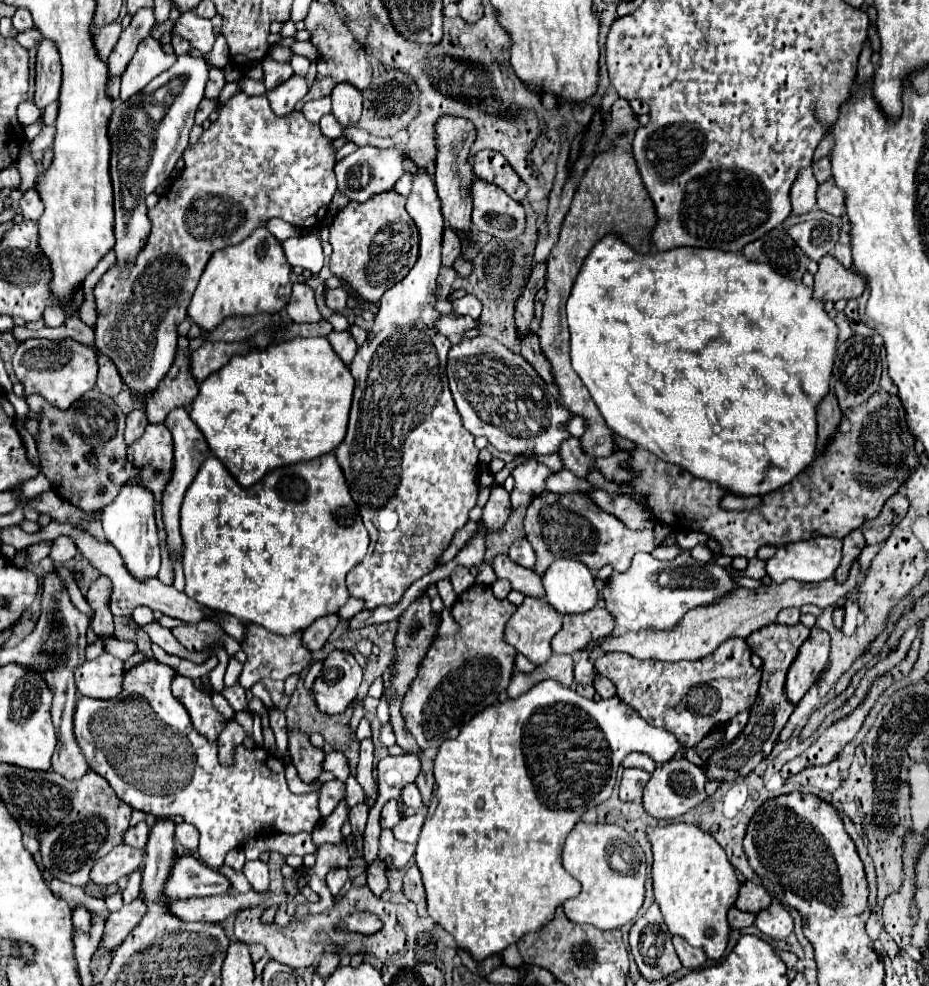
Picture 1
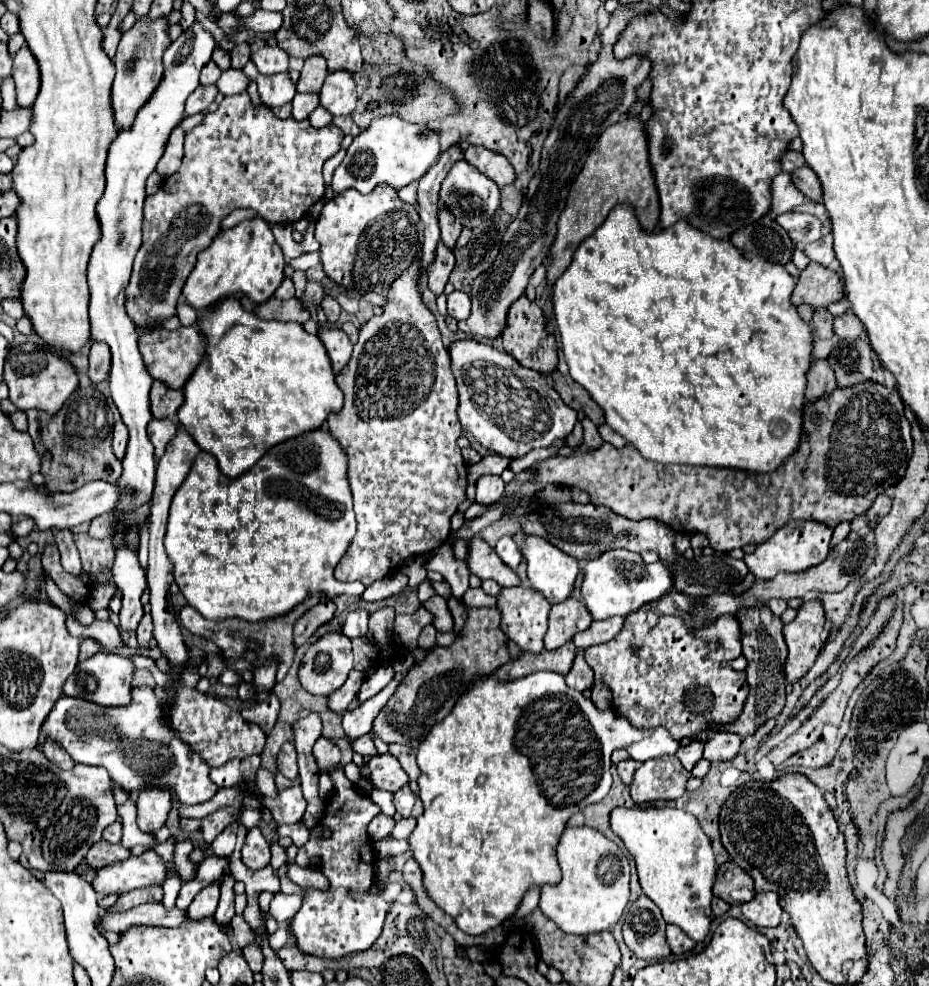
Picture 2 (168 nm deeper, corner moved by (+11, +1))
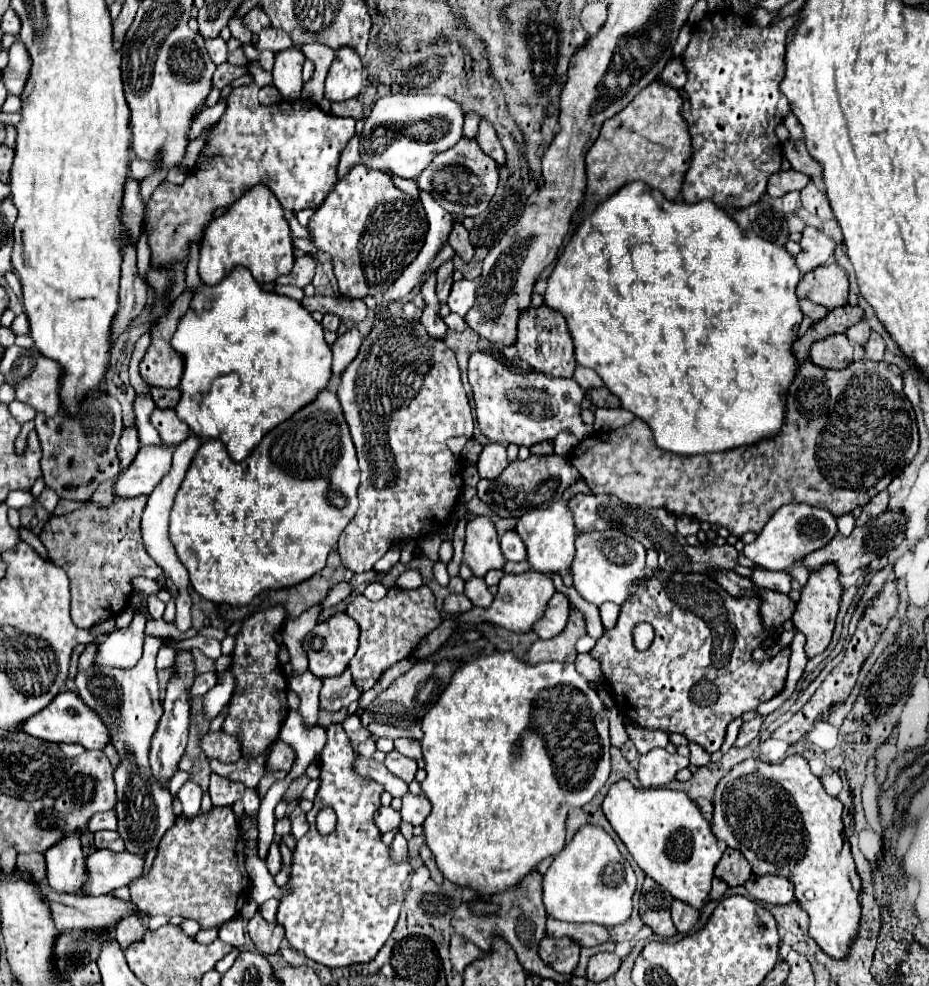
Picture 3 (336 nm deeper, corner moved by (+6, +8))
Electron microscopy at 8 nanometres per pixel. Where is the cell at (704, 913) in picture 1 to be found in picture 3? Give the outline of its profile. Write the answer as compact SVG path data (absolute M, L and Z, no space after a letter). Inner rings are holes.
M623 779L609 789L603 801L603 813L643 873L667 889L673 899L701 913L709 901L713 869L723 849L697 805L691 803L683 791L673 791L669 787L635 789Z

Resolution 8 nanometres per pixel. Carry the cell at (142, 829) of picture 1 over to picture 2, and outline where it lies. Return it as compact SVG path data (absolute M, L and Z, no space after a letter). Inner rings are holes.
M120 820L112 822L112 824L102 832L102 838L104 838L106 842L118 842L118 840L122 838L122 822L120 822Z

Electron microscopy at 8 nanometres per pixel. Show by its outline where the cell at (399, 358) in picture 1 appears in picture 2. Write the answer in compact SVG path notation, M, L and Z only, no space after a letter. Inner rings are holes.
M418 258L390 286L384 314L370 318L354 344L354 354L346 368L336 374L336 384L344 392L344 406L328 418L328 430L344 446L350 466L350 486L358 532L350 542L342 562L334 568L340 582L360 580L370 586L390 576L410 556L428 554L444 544L450 534L450 518L466 498L468 468L456 440L462 436L458 422L458 388L450 370L450 356L440 340L434 314L422 302L418 286Z

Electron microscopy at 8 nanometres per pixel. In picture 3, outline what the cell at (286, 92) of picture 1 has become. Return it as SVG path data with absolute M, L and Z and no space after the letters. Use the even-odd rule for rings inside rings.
M291 47L287 51L281 51L275 55L275 65L273 65L273 85L277 87L277 91L281 93L281 97L285 101L295 101L301 97L301 87L303 87L303 79L301 79L301 67L303 67L305 55Z

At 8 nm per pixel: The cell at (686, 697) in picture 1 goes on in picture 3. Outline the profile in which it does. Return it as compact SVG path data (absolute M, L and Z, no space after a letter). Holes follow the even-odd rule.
M657 571L657 575L651 575L651 579L647 579L647 583L643 583L643 587L639 587L639 591L635 591L635 595L621 605L615 629L605 631L603 637L597 639L597 645L591 649L591 657L601 663L601 671L609 681L611 691L615 691L617 709L625 719L635 721L641 727L681 733L689 741L699 743L705 751L713 753L719 751L729 721L747 711L755 711L759 703L769 701L785 687L789 649L783 649L779 659L751 659L751 651L761 645L765 635L767 633L763 631L759 619L759 599L735 599L727 595L715 579L705 575L667 575L667 571ZM639 621L645 621L655 629L653 645L643 653L635 651L631 637L633 627Z

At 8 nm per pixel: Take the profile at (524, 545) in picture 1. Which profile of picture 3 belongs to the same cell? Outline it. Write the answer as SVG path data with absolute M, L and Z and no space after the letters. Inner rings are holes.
M507 531L501 537L501 551L507 561L525 561L525 543L521 541L517 531Z

